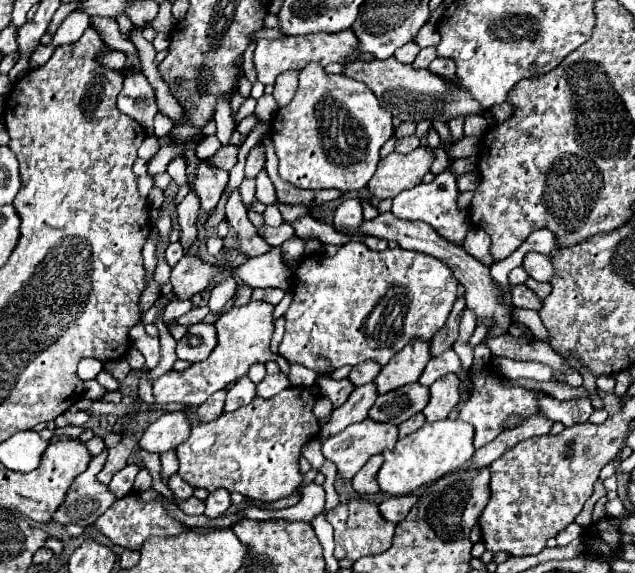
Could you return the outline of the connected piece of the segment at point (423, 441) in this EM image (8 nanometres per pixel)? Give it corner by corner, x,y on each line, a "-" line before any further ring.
440,420
432,424
424,424
422,430
402,438
396,442
392,450
384,450
384,464
378,472
378,486
382,492
390,496
404,496
412,494
416,488
426,486
448,472
458,470
474,456
474,428
462,420

